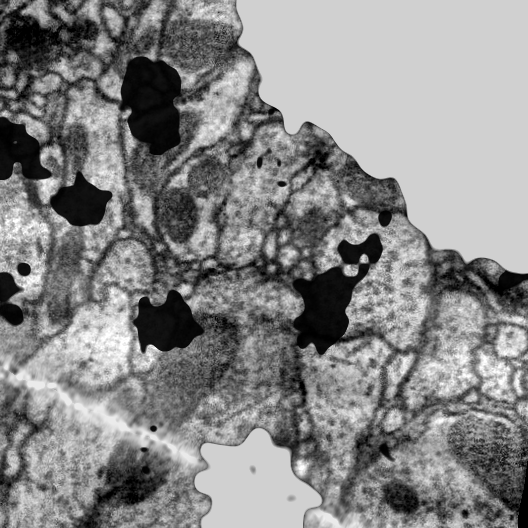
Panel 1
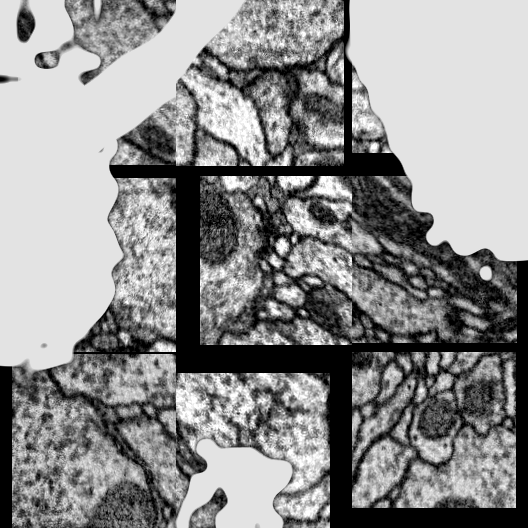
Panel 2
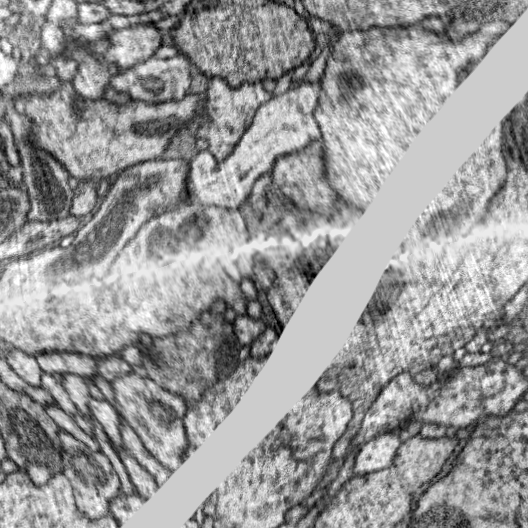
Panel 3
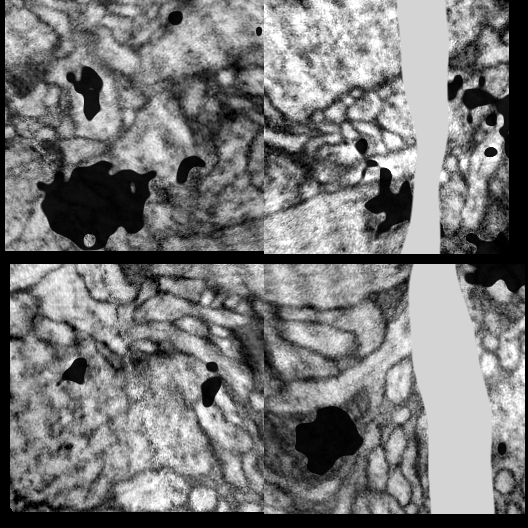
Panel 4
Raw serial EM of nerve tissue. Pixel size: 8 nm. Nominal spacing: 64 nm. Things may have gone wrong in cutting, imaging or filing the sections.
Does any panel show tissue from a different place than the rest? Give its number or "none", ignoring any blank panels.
4

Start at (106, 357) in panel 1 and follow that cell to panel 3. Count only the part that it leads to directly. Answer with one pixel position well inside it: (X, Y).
(279, 126)

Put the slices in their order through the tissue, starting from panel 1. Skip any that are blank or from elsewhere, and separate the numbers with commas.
1, 2, 3

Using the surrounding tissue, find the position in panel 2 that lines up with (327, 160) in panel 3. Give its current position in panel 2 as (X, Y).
(198, 139)

